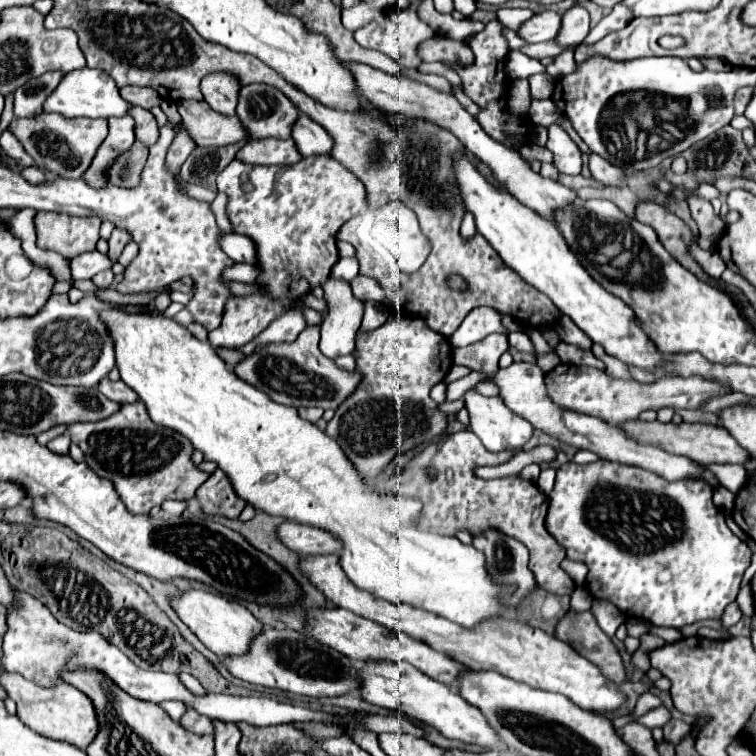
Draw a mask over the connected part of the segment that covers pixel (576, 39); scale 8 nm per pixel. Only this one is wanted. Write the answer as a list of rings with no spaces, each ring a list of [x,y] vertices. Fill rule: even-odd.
[[[574,6],[568,12],[564,12],[562,16],[562,30],[556,38],[556,42],[564,48],[580,44],[586,34],[590,32],[590,16],[588,10],[582,6]]]

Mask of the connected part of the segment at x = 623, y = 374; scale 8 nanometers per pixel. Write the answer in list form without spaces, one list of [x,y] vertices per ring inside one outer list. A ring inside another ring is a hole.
[[[598,344],[592,346],[592,352],[594,352],[596,358],[600,358],[600,360],[606,364],[606,374],[608,374],[608,376],[612,376],[612,378],[620,378],[620,380],[628,380],[628,378],[632,378],[630,372],[628,372],[628,366],[626,366],[624,362],[620,362],[620,360],[608,356]]]

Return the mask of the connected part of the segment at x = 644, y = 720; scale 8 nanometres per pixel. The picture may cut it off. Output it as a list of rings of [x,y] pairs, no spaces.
[[[660,706],[660,708],[650,710],[642,718],[638,718],[638,722],[644,724],[644,726],[648,726],[648,728],[662,728],[666,722],[670,722],[670,718],[672,718],[670,710],[666,706]]]

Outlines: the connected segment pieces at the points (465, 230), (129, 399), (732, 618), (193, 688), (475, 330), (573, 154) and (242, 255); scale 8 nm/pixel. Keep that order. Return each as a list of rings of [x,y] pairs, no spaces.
[[[468,212],[466,216],[464,216],[464,220],[462,220],[462,228],[460,228],[460,234],[462,234],[462,238],[466,240],[466,238],[472,238],[474,234],[476,234],[476,222],[474,222],[474,216]]]
[[[104,378],[102,384],[98,384],[98,390],[110,398],[112,402],[118,402],[118,404],[132,404],[138,400],[138,394],[134,390],[130,390],[128,386],[124,386],[122,380],[118,382],[112,382],[110,378]]]
[[[732,602],[728,608],[726,608],[726,612],[724,612],[724,616],[722,616],[722,624],[726,626],[726,628],[730,628],[732,624],[736,624],[738,620],[742,618],[742,612],[740,612],[740,606],[736,604],[736,602]]]
[[[178,674],[178,678],[180,678],[180,682],[182,682],[192,694],[206,694],[206,688],[204,688],[194,676],[190,676],[190,674]]]
[[[474,308],[464,318],[460,328],[450,336],[450,342],[454,348],[464,348],[468,344],[482,340],[484,336],[488,336],[492,332],[508,334],[508,330],[502,324],[502,316],[490,308]]]
[[[558,124],[548,126],[546,148],[554,154],[554,166],[558,168],[558,172],[572,174],[572,176],[580,174],[580,170],[582,170],[580,150],[562,126],[558,126]]]
[[[224,232],[224,234],[220,234],[218,244],[234,262],[246,262],[252,268],[256,268],[256,264],[254,264],[256,262],[256,246],[250,238],[242,236],[242,234],[234,234],[234,232]]]

